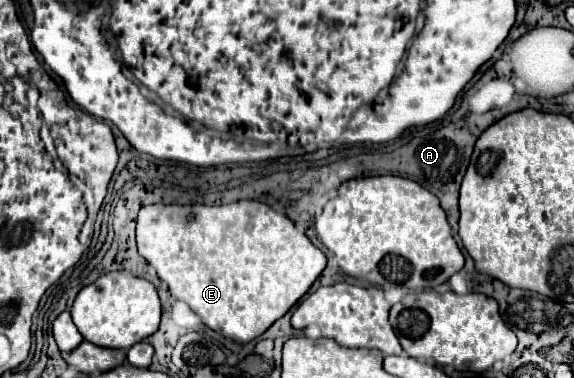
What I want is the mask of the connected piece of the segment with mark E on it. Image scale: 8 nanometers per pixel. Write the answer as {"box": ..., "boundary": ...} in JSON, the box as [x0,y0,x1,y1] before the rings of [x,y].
{"box":[136,199,326,343],"boundary":[[[242,199],[242,201],[236,201],[236,203],[228,203],[228,205],[146,205],[140,209],[138,213],[138,227],[136,227],[136,241],[138,241],[138,251],[140,255],[156,269],[158,277],[168,285],[170,293],[188,303],[192,307],[192,311],[202,319],[202,323],[218,333],[222,333],[224,337],[230,337],[238,343],[248,343],[256,337],[260,337],[276,319],[280,319],[292,305],[298,303],[298,299],[312,287],[312,283],[318,279],[318,275],[324,271],[326,267],[326,255],[312,245],[312,241],[300,233],[294,223],[282,215],[282,213],[276,213],[272,207],[268,207],[266,203],[260,203],[260,201],[248,201],[248,199]]]}

